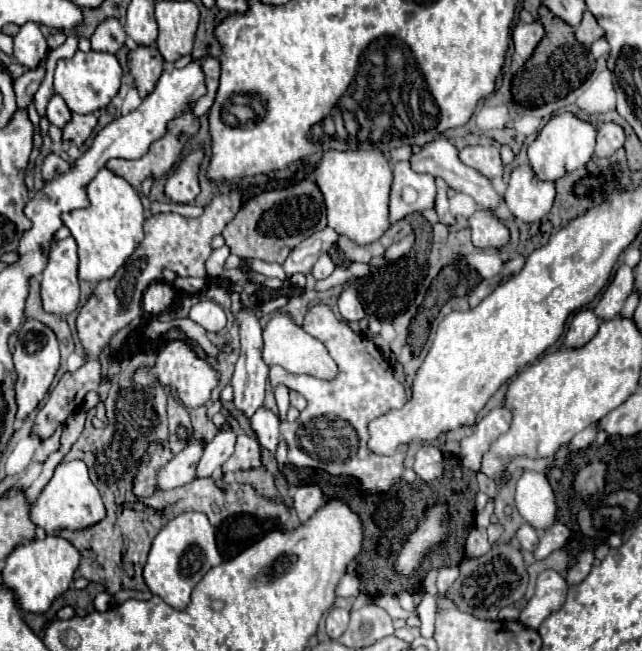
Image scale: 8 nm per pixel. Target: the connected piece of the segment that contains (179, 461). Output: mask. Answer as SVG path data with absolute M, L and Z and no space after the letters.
M188 443L178 455L174 455L156 477L156 489L158 491L170 491L176 487L182 487L194 479L196 465L202 457L202 443Z

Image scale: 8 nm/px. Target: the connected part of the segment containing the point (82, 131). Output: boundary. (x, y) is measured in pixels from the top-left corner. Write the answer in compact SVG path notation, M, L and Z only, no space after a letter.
M74 113L72 121L62 129L64 131L64 135L62 135L62 149L68 151L72 145L80 147L90 137L90 133L96 127L96 123L98 123L98 117L94 113L90 113L90 115Z

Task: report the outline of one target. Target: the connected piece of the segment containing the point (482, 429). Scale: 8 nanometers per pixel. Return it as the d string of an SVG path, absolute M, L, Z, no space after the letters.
M496 407L492 409L472 431L470 437L460 441L460 457L462 457L462 465L466 469L478 471L480 469L480 461L482 455L488 451L490 443L494 443L502 433L508 431L510 427L510 411L506 407Z

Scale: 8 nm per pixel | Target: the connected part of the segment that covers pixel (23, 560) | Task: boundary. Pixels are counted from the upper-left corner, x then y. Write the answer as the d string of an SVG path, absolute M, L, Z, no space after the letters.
M50 535L44 541L30 541L24 545L18 545L6 559L6 565L2 569L2 585L8 587L16 595L16 605L20 611L26 613L46 613L52 605L52 601L62 595L70 581L74 579L74 571L78 569L80 555L74 549L72 543L68 543L62 537Z

